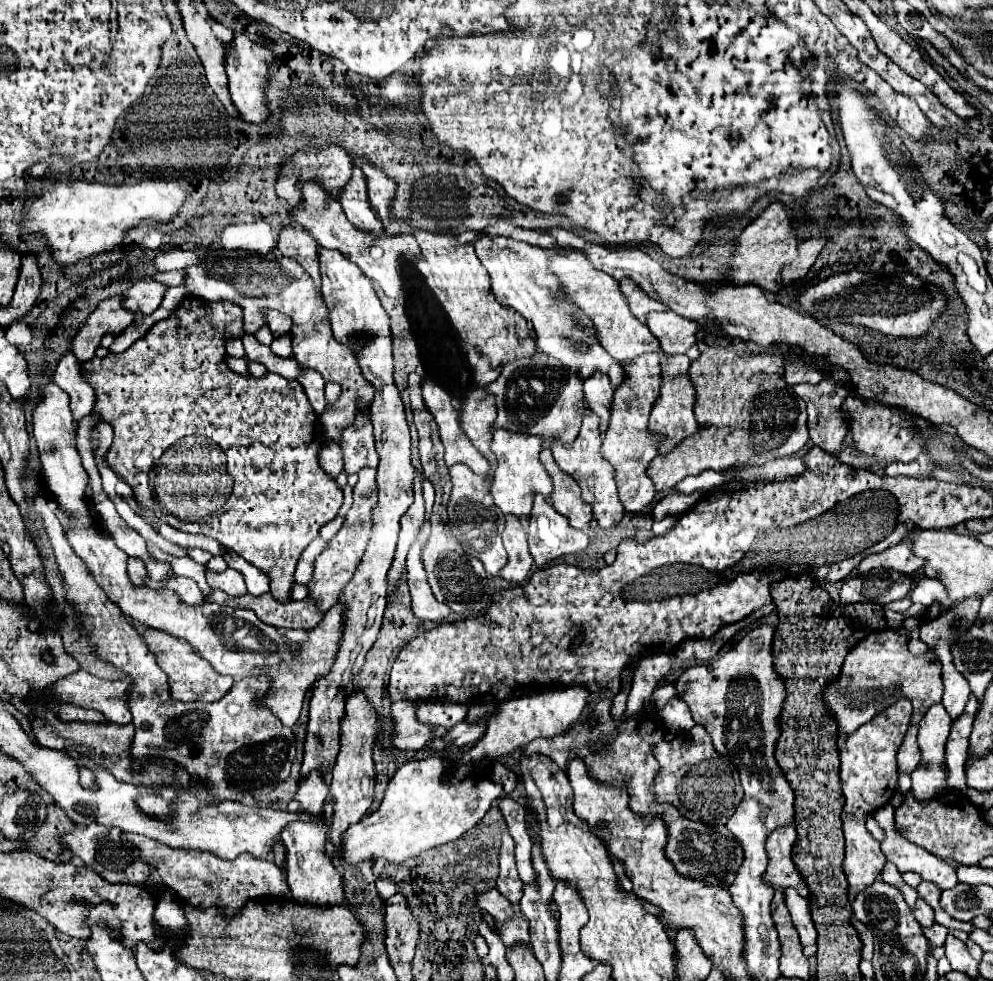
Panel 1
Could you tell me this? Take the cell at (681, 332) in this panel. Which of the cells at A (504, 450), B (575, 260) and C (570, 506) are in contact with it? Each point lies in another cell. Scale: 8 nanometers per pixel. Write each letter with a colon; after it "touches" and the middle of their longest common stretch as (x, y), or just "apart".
A: apart
B: touches (654, 336)
C: apart

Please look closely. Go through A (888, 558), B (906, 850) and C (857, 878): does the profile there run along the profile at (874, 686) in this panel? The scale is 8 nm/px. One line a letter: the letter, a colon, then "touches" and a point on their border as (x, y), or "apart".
A: apart
B: apart
C: touches (885, 708)

